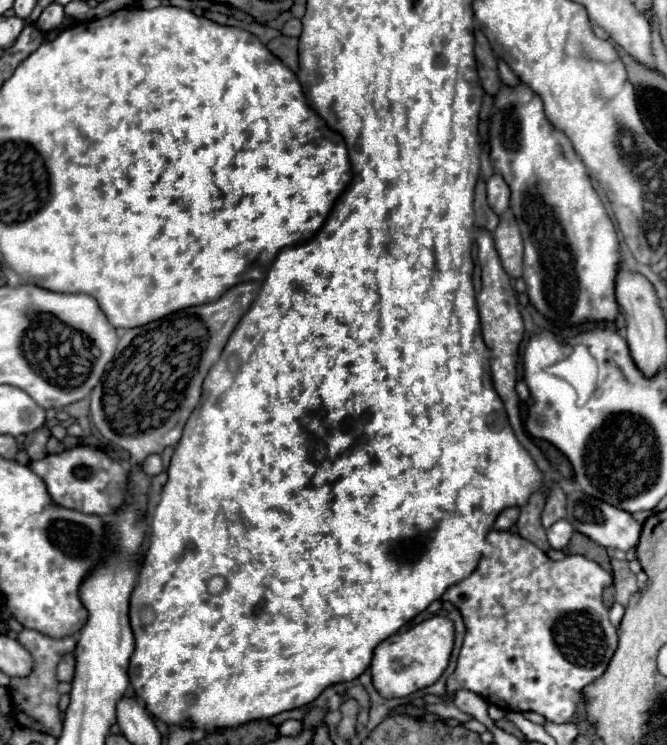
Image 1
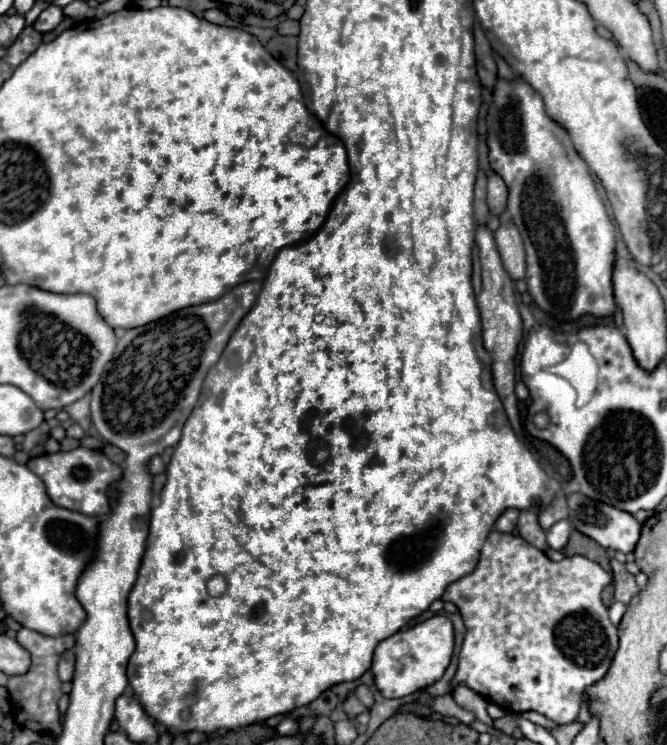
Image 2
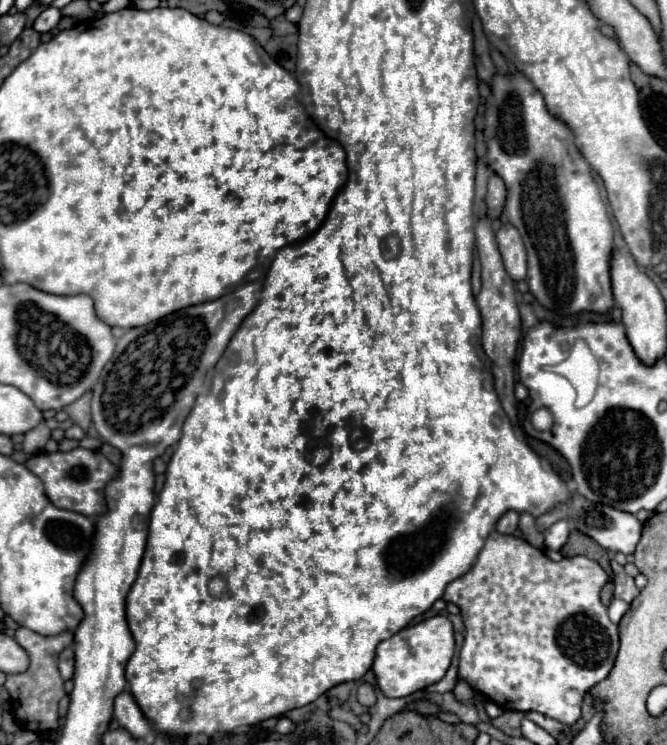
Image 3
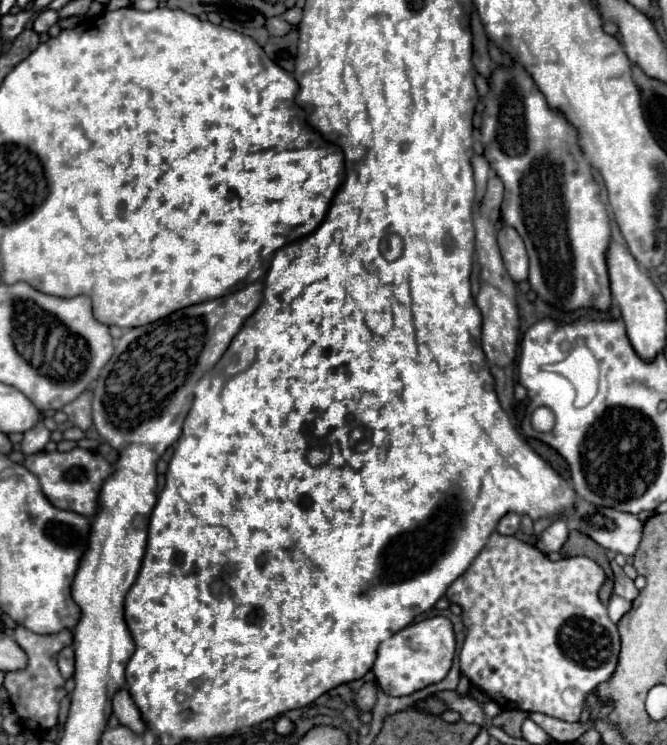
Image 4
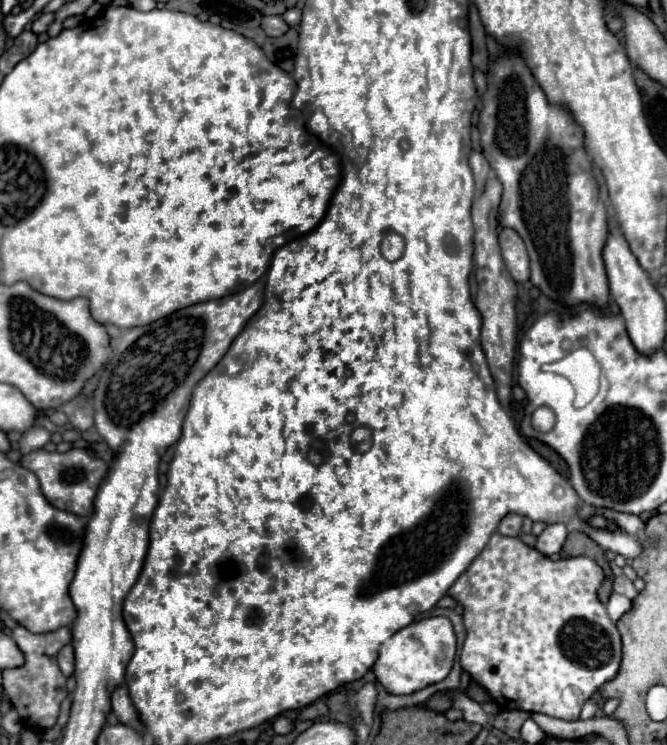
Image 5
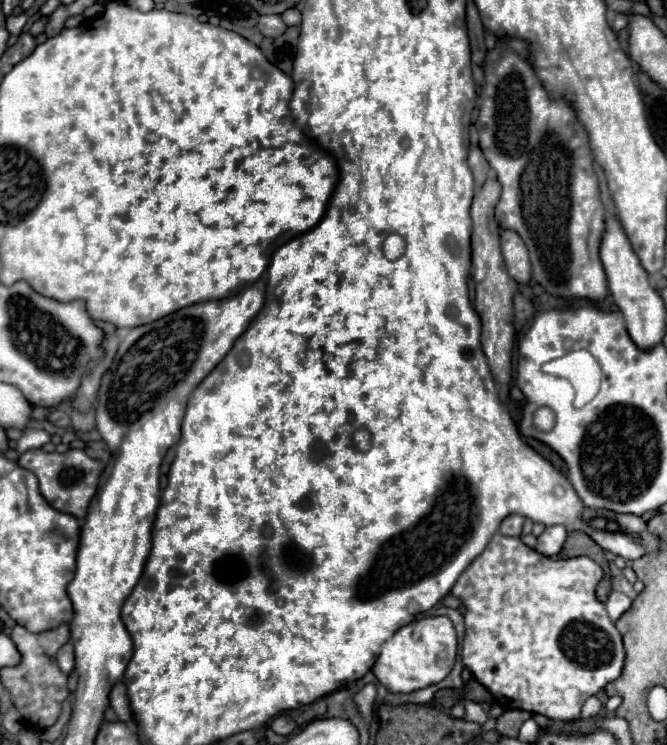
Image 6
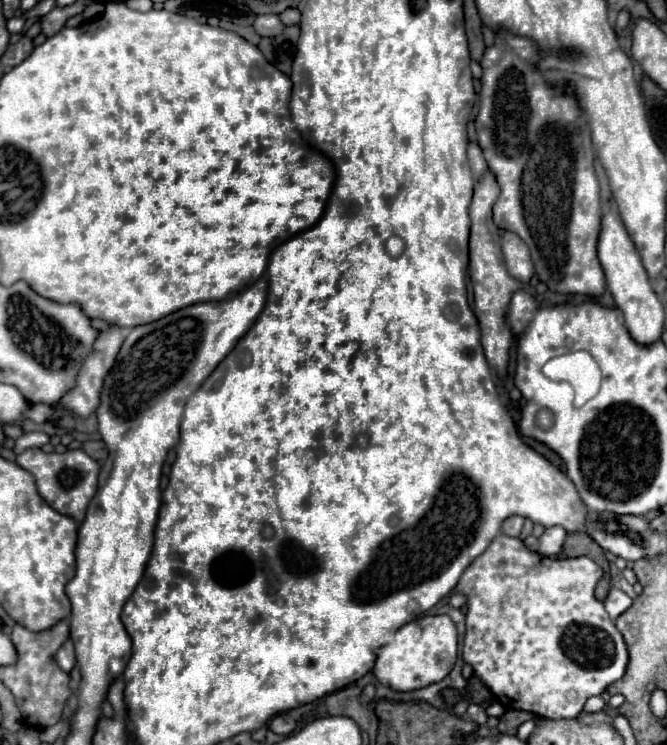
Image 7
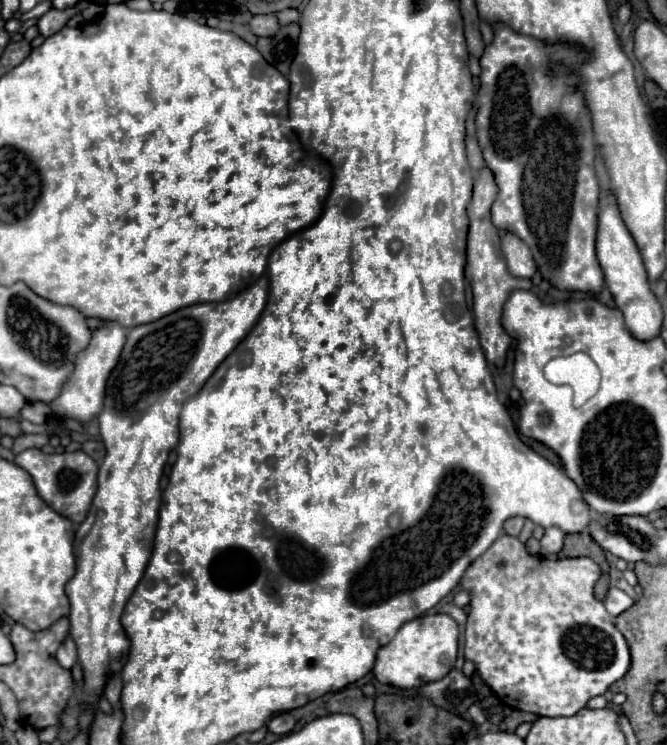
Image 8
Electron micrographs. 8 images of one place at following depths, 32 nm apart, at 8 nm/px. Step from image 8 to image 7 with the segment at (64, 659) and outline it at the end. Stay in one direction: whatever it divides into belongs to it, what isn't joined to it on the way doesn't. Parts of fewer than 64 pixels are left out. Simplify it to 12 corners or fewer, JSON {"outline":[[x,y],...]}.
{"outline":[[72,640],[62,644],[56,662],[70,672],[76,664]]}

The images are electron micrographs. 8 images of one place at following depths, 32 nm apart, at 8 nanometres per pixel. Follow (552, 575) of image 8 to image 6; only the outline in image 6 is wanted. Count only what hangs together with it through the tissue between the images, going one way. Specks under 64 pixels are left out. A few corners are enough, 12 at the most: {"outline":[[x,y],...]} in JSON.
{"outline":[[496,534],[452,592],[504,710],[578,720],[626,650],[602,568]]}

